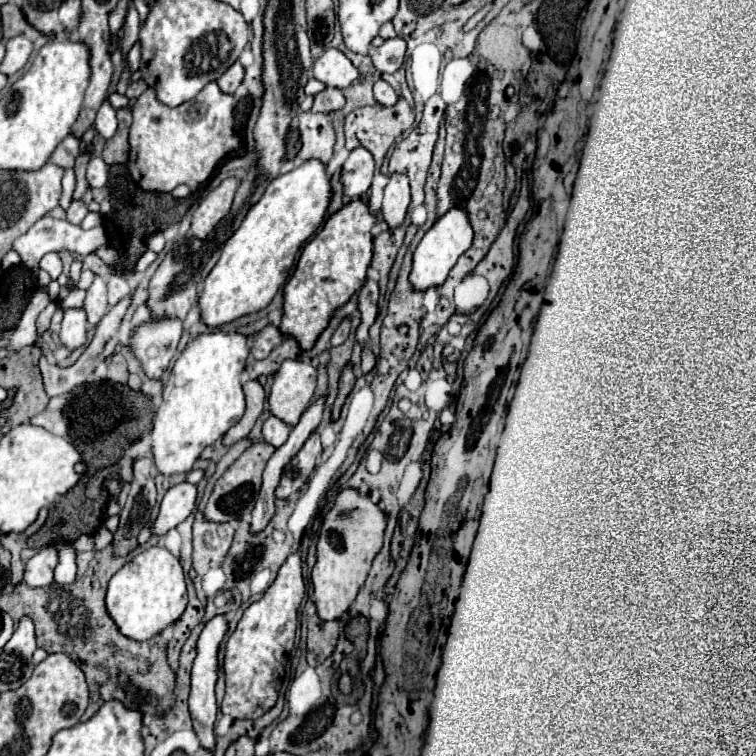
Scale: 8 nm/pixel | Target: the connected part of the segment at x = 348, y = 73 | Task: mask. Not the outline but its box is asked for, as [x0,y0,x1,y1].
[314,48,358,88]

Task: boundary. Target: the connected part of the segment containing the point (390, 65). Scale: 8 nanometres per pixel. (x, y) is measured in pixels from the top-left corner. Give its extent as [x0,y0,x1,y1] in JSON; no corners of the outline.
[372,38,406,72]

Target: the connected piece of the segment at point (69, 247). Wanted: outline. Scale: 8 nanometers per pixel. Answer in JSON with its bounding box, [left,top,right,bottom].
[14,216,106,270]

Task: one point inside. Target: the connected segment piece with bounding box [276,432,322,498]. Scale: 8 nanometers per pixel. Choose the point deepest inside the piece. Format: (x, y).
(295, 475)

